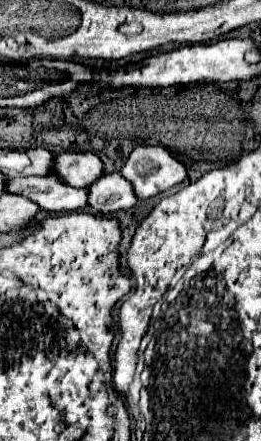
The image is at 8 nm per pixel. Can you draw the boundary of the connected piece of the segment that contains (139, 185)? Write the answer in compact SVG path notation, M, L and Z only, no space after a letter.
M137 146L121 174L133 182L139 198L149 198L181 184L187 178L187 168L163 146Z

